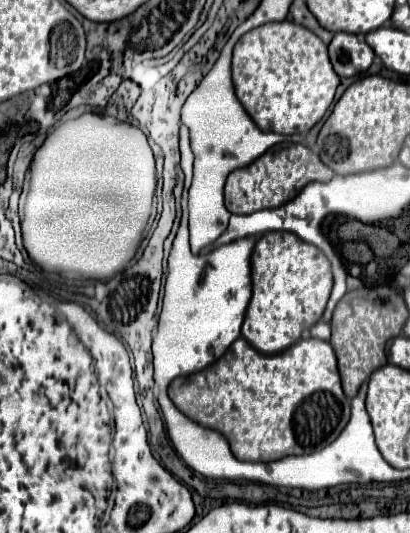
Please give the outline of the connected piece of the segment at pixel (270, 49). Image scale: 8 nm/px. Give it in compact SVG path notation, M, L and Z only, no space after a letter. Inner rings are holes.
M289 20L273 22L259 26L247 32L233 50L233 84L237 98L245 106L247 114L255 120L255 124L265 132L279 132L279 134L307 134L329 110L335 100L335 92L339 86L339 76L335 74L327 44L319 40L311 30L291 24Z

